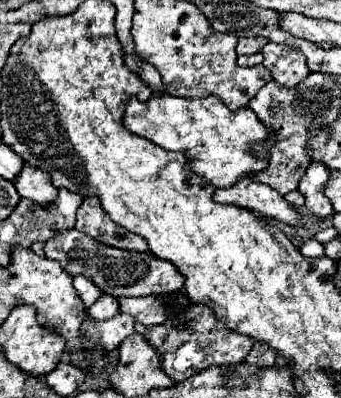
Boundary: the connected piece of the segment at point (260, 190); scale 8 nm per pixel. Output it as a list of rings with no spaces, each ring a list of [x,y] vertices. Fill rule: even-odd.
[[[250,177],[240,179],[240,183],[236,183],[236,187],[216,189],[214,199],[222,201],[222,203],[234,203],[234,205],[250,209],[262,217],[272,217],[272,219],[288,223],[292,227],[302,225],[302,221],[300,221],[302,215],[296,211],[296,207],[292,207],[272,187],[256,183]]]

